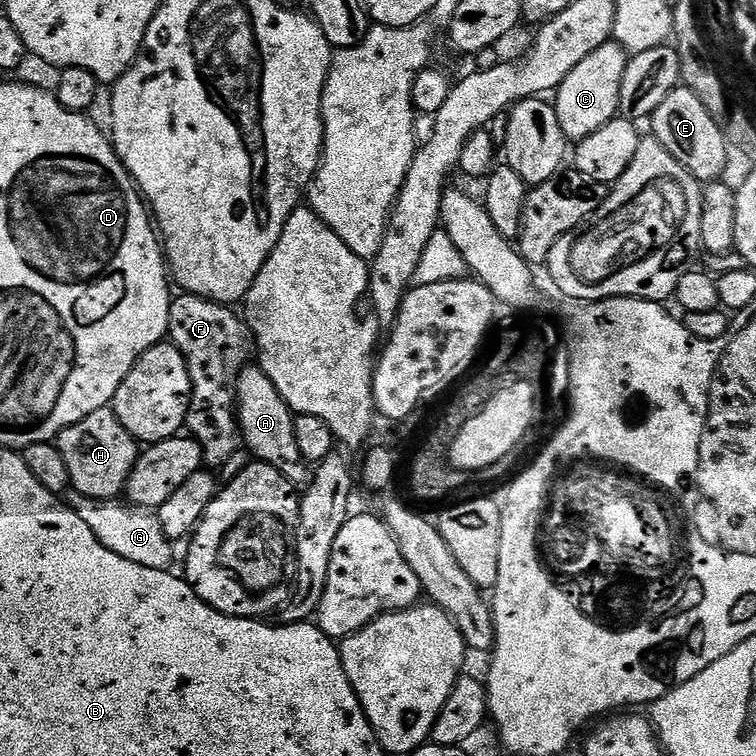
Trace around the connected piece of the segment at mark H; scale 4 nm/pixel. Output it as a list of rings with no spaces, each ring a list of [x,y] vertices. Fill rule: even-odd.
[[[111,407],[94,410],[82,422],[63,428],[58,437],[58,447],[62,458],[66,458],[66,470],[70,470],[72,488],[88,498],[115,501],[116,496],[128,487],[128,479],[141,454],[141,445],[118,422]]]

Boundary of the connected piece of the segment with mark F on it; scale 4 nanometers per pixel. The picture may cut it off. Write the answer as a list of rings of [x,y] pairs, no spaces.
[[[191,294],[173,295],[167,339],[186,358],[192,397],[188,403],[186,432],[204,451],[204,464],[220,470],[230,454],[241,451],[240,425],[236,422],[236,379],[249,363],[250,336],[246,324],[227,304]]]

